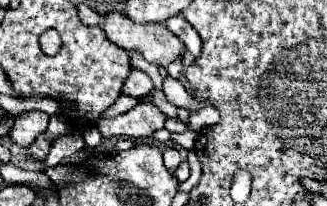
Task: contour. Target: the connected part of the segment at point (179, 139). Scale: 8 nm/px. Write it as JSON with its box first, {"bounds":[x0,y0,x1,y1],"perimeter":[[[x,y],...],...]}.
{"bounds":[172,129,198,149],"perimeter":[[[186,129],[184,133],[172,133],[172,139],[174,139],[180,147],[184,147],[184,149],[194,149],[196,139],[198,139],[198,133],[192,131],[192,129]]]}

